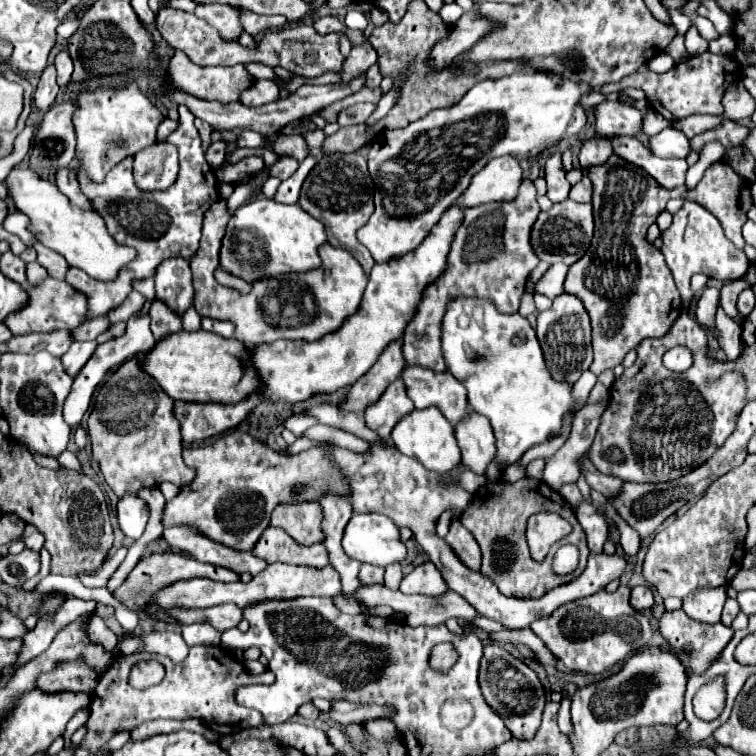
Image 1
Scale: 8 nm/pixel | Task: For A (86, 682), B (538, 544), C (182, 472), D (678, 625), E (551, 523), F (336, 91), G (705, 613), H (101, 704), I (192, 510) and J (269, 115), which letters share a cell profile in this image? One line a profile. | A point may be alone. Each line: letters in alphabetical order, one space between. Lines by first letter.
A
B E
C
D
F J
G
H
I

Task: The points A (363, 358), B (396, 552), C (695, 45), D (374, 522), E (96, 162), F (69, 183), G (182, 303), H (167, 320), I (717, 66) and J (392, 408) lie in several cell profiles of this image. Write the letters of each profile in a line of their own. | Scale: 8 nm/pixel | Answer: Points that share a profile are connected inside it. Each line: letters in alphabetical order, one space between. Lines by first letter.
A
B D
C
E
F
G
H
I
J

